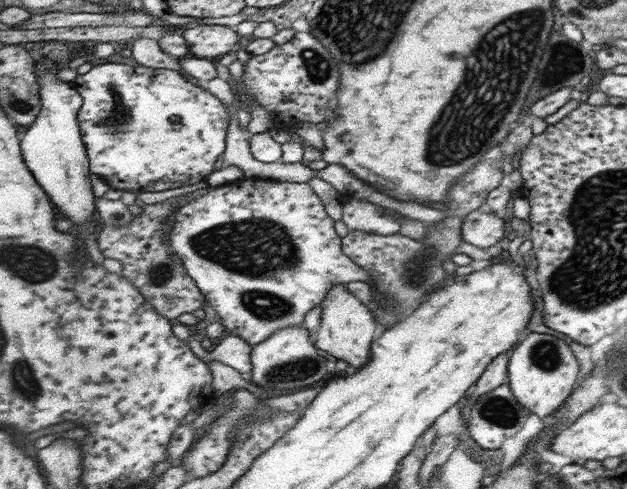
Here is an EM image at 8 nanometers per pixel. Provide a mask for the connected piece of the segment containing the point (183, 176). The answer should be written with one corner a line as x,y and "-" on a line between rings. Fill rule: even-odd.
112,62
94,65
86,73
77,74
73,80
66,83
71,89
75,89
79,97
82,97
82,104
79,106
76,117
82,144
88,159
88,170
90,173
100,176
109,187
116,189
125,187
131,192
143,193
143,191
165,191
165,189
175,189
175,187
183,187
183,185
193,185
193,183
201,180
214,180
216,174
212,171
213,163
223,153
228,123
225,106
211,94
208,88
202,88
185,80
183,76
180,76
179,72
173,70
164,68
151,69
139,64
137,67
132,67

